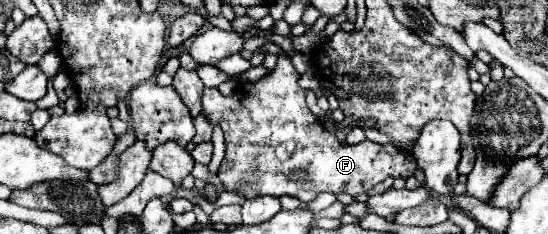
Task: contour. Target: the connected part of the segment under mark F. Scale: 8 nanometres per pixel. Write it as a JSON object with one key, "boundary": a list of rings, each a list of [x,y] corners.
{"boundary":[[[279,53],[277,67],[261,77],[257,83],[241,83],[235,93],[224,96],[219,89],[204,89],[202,109],[211,124],[219,124],[225,133],[225,157],[219,167],[219,179],[229,193],[255,199],[259,195],[283,197],[291,195],[303,203],[313,201],[319,193],[349,193],[361,195],[381,183],[385,177],[411,177],[417,169],[413,155],[401,153],[393,145],[379,145],[373,141],[361,141],[357,145],[339,143],[339,139],[317,121],[305,103],[305,89],[299,85],[301,73],[293,67],[287,55]]]}

